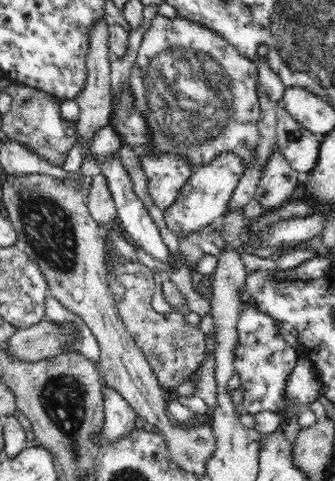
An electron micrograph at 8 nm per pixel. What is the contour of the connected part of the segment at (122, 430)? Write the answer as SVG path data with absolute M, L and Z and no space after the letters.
M105 387L103 390L103 424L99 430L91 432L89 439L97 443L97 448L105 443L114 443L131 437L135 430L137 414L133 407L117 392Z

